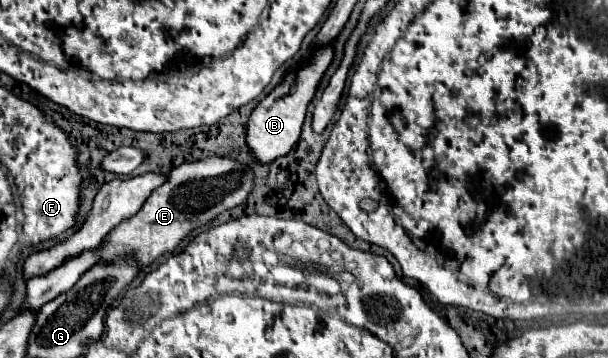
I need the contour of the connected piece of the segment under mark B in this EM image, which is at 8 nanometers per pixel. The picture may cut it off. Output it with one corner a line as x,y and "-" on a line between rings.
328,45
320,51
316,51
308,63
298,67
296,69
298,73
296,71
288,73
282,79
282,83
256,105
256,109
252,111
252,115
248,119
248,127
246,127
246,147
258,163
266,165
266,163
274,161
276,157
286,155
292,149
292,145
298,141
302,123
306,117
306,107
312,101
318,81
322,79
324,71
328,69
330,63
332,63
332,47

